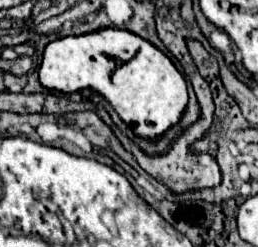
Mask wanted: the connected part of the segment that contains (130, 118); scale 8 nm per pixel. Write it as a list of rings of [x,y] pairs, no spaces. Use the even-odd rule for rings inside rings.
[[[103,28],[91,34],[65,36],[49,42],[43,52],[43,62],[39,66],[39,82],[47,90],[57,90],[63,94],[71,94],[85,88],[101,94],[117,110],[121,120],[135,126],[135,134],[143,138],[161,136],[167,128],[179,122],[189,100],[187,82],[181,76],[181,72],[175,68],[175,64],[147,40],[139,38],[137,34],[131,34],[129,30],[119,30],[119,28]]]

